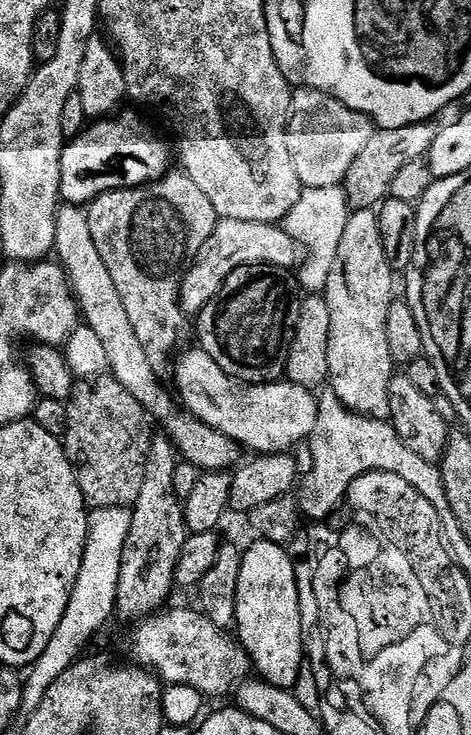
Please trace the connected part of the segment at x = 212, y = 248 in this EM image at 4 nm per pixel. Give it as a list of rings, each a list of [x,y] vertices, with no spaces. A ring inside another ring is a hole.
[[[217,219],[216,229],[202,250],[199,267],[192,271],[189,285],[184,288],[184,304],[195,314],[200,313],[222,290],[226,278],[234,270],[253,266],[284,266],[292,256],[293,241],[283,227],[275,223],[242,222],[241,220]]]

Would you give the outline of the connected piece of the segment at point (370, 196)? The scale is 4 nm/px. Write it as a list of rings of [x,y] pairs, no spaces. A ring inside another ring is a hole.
[[[432,122],[411,124],[398,130],[379,130],[370,146],[362,151],[360,157],[354,162],[346,181],[348,202],[353,209],[372,208],[372,200],[380,200],[389,195],[392,180],[399,173],[401,167],[413,158],[427,153],[436,138],[437,125]],[[380,159],[380,160],[376,160]],[[360,176],[360,180],[359,180]]]

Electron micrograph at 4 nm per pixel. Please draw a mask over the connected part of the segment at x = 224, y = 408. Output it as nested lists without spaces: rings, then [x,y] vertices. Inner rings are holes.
[[[199,346],[193,348],[193,352],[186,353],[176,364],[176,384],[180,387],[181,396],[179,399],[192,415],[214,430],[226,434],[245,449],[253,448],[253,453],[256,454],[284,454],[292,450],[288,448],[294,447],[299,440],[301,443],[311,436],[313,422],[318,418],[320,409],[317,397],[311,391],[291,382],[257,384],[252,392],[248,392],[248,388],[236,388],[236,384],[228,384],[228,380],[224,380],[222,366],[218,366],[210,354],[206,354]]]

